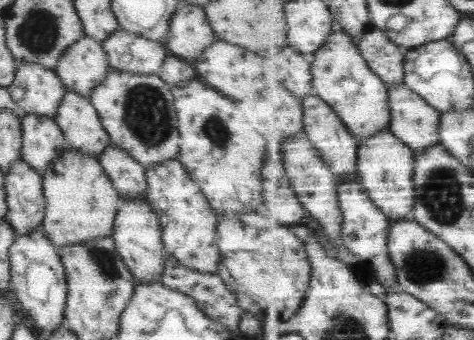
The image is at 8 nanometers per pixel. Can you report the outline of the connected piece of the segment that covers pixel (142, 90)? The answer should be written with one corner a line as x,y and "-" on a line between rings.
110,67
104,81
101,81
90,91
89,101
98,112
101,124
108,133
111,143
129,153
144,168
151,170
154,165
165,163
168,159
174,159
179,154
180,139
174,97
171,93
171,86
164,83
158,73
132,75

